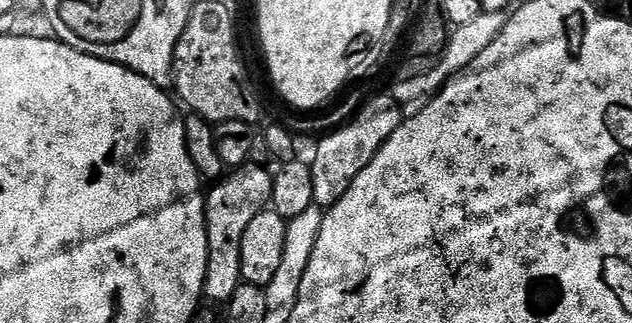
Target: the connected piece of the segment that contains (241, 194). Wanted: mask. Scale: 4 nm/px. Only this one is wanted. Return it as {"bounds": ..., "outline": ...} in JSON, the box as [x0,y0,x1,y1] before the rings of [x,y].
{"bounds":[205,162,274,306],"outline":[[[247,162],[235,168],[213,185],[205,193],[206,233],[208,234],[208,266],[206,267],[205,299],[215,300],[218,306],[236,294],[239,284],[243,283],[240,270],[240,242],[244,242],[244,230],[256,218],[256,214],[267,211],[272,198],[274,172],[269,167]]]}

